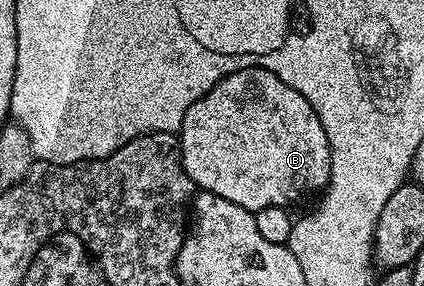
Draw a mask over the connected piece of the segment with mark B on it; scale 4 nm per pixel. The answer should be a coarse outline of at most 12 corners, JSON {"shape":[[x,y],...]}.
{"shape":[[215,84],[177,133],[196,189],[253,213],[322,193],[293,86]]}

